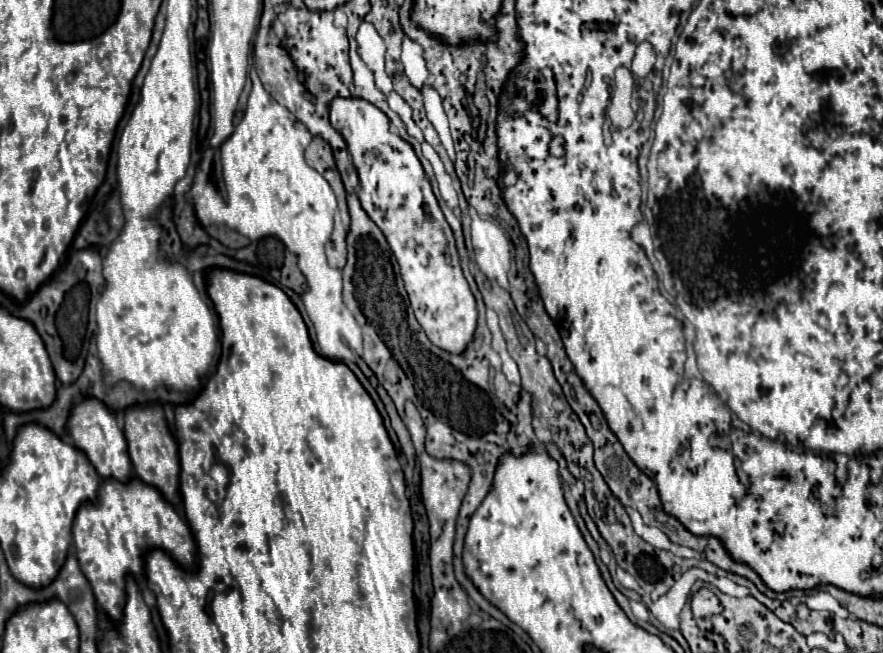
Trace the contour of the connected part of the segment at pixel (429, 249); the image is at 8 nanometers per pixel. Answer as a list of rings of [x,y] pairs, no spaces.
[[[336,97],[330,103],[330,123],[346,139],[360,175],[362,189],[358,197],[362,209],[382,229],[390,243],[420,327],[436,347],[462,353],[476,329],[476,301],[462,273],[452,229],[444,219],[412,145],[392,133],[388,117],[364,99]]]

